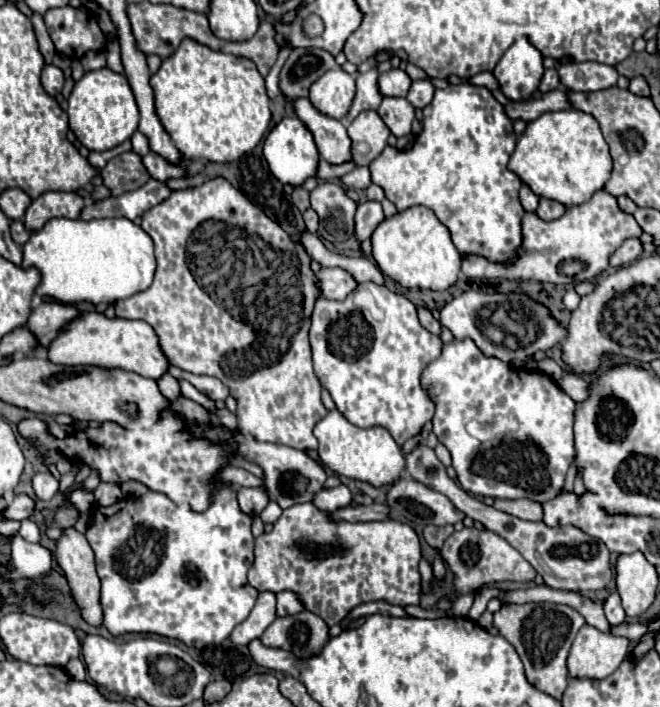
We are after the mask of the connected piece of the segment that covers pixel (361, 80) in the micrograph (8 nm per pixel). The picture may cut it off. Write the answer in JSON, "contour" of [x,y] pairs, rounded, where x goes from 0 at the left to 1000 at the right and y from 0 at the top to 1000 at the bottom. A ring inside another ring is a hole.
{"contour":[[[558,99],[542,105],[539,110],[539,136],[530,150],[530,158],[524,161],[524,173],[533,173],[548,156],[570,156],[579,144],[579,133],[573,130],[573,102]]]}

